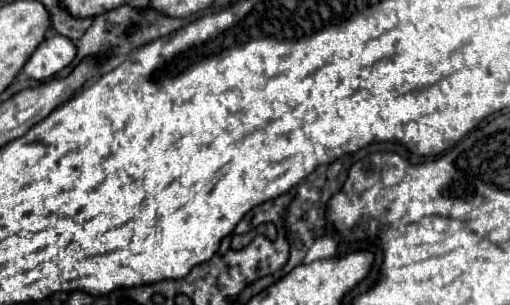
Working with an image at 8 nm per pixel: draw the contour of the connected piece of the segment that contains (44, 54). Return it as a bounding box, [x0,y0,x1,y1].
[23,35,77,81]

